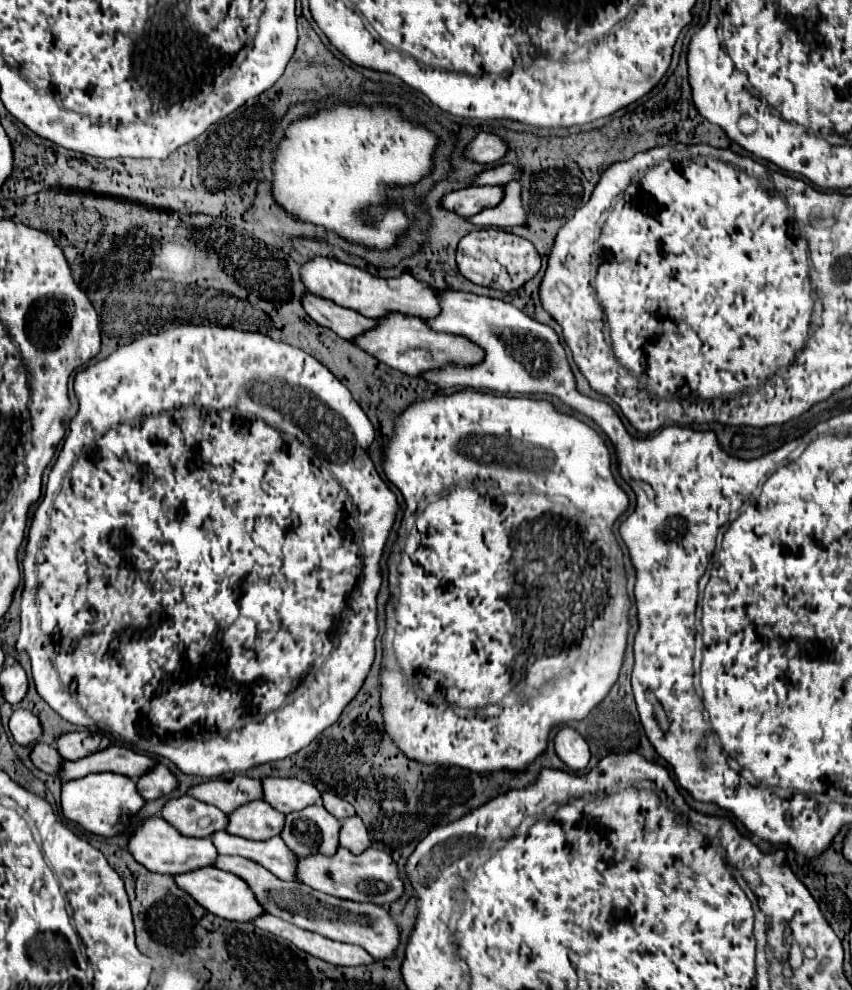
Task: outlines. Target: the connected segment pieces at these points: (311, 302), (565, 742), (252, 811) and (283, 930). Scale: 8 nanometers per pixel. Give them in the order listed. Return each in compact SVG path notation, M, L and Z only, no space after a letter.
M310 292L304 294L302 306L308 312L308 316L312 316L314 322L330 328L332 332L336 332L340 338L344 338L348 342L354 342L358 336L362 336L378 326L378 320L366 318L350 308L342 308L342 306L338 306L326 298L318 298Z
M560 728L554 738L554 748L560 760L574 772L584 770L590 762L588 744L574 728Z
M258 800L232 812L226 832L244 836L248 840L270 840L282 832L284 818L286 816L282 812L264 800Z
M260 916L260 920L254 920L254 926L272 932L276 936L282 936L286 940L290 940L294 946L298 946L300 950L336 964L336 966L360 966L360 964L372 964L374 958L360 946L356 944L346 944L346 942L336 942L330 938L324 938L316 932L310 930L302 930L294 924L288 924L286 920L278 918L278 916Z

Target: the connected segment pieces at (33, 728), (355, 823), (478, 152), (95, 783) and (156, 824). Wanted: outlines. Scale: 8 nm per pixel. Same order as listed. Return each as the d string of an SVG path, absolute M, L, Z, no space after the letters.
M18 708L10 718L10 732L14 740L20 746L34 746L38 738L42 736L42 724L40 718L36 718L32 712Z
M352 816L348 820L342 820L340 844L344 848L348 848L352 854L362 854L366 848L370 848L368 830L366 830L364 822L358 816Z
M480 132L470 144L468 156L480 164L492 164L502 160L506 152L508 152L508 142L504 138L490 132Z
M102 772L88 774L78 780L68 780L62 786L62 812L68 820L78 822L88 832L98 836L116 836L122 818L136 816L146 806L146 800L140 796L136 782L128 776Z
M154 816L154 818L144 820L136 828L134 836L130 838L128 850L148 870L160 872L160 874L172 874L172 876L184 874L184 872L192 872L192 870L198 870L198 868L206 868L206 866L214 866L216 856L218 856L216 846L212 844L210 838L188 838L188 836L182 836L162 816Z

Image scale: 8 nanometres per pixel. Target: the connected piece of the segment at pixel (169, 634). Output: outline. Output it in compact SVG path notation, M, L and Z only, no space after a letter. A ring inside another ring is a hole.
M182 322L170 327L170 329L162 329L158 334L148 334L148 336L136 338L134 342L130 342L126 346L120 346L106 360L96 362L96 364L84 368L82 372L78 372L76 380L74 380L74 390L76 390L76 396L78 396L78 402L80 402L78 414L70 422L70 432L64 438L62 450L60 450L60 454L56 458L56 464L54 464L50 476L48 476L44 500L40 502L40 506L34 512L34 520L32 520L26 544L26 554L22 560L24 586L20 607L20 636L18 636L18 642L16 642L16 650L28 652L28 656L32 660L32 674L34 674L34 684L36 684L38 694L64 720L68 720L68 722L78 727L114 736L114 738L122 740L124 744L130 744L132 748L142 750L146 754L168 758L168 760L172 760L186 774L196 774L196 776L212 778L212 776L220 776L220 774L226 774L226 772L246 772L252 766L258 766L258 764L264 764L264 762L282 760L286 756L292 756L296 750L302 750L320 732L324 732L328 726L332 726L338 720L338 716L342 714L342 708L348 706L348 702L352 700L352 696L356 696L356 692L360 690L360 684L364 682L366 672L370 670L370 666L374 662L374 652L376 652L374 650L374 640L376 640L376 634L378 634L378 624L376 624L376 594L378 594L378 588L380 588L380 582L382 582L382 576L380 576L380 556L382 556L386 538L390 534L390 528L394 524L394 516L398 512L398 502L396 502L394 492L378 476L378 472L376 472L376 468L374 468L374 464L372 464L372 460L370 460L370 456L366 452L366 448L374 440L374 428L372 428L370 420L364 416L362 408L352 400L348 388L326 366L322 366L310 354L306 354L306 352L302 352L302 350L298 350L294 346L288 346L284 342L276 342L276 340L272 340L272 338L260 334L260 332L237 330L230 326L210 323L195 325L191 322Z

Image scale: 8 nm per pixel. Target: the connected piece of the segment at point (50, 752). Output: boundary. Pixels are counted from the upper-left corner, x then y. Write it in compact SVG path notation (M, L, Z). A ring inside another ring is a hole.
M36 744L36 746L32 748L30 758L32 758L34 766L40 768L42 772L46 772L46 774L56 776L56 774L60 772L62 756L56 752L54 746L48 746L48 744Z

